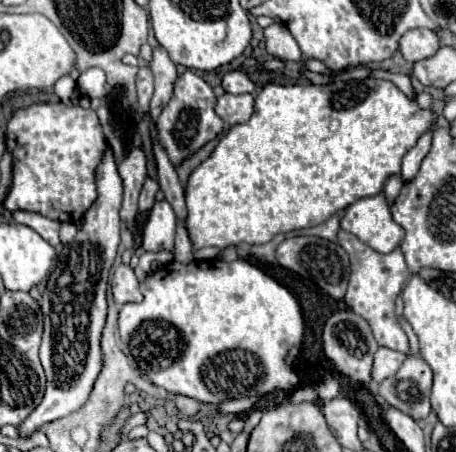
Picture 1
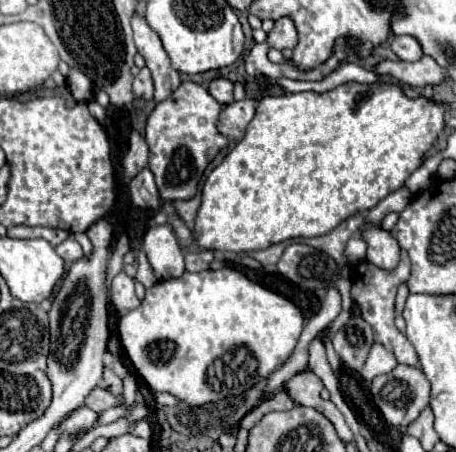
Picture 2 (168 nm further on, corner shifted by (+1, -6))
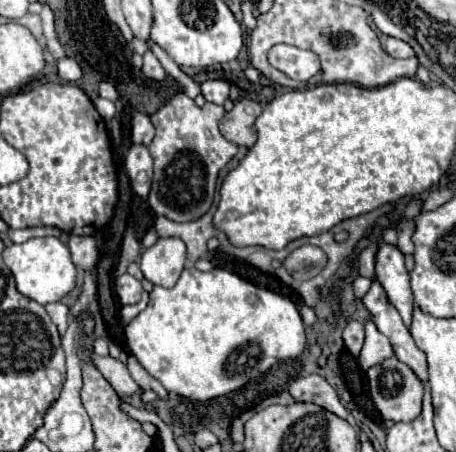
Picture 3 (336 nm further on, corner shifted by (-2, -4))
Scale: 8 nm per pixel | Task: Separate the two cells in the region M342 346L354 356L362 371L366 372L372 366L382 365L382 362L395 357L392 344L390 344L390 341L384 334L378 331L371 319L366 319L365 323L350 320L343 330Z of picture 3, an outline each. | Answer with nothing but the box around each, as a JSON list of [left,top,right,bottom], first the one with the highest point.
[[357,319,395,372],[342,320,365,360]]

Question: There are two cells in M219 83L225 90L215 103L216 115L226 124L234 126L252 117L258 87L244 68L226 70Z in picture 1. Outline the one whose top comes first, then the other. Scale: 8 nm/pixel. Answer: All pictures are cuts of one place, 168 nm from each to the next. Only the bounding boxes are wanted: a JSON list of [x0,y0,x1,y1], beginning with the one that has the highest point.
[[219,68,258,94],[215,92,255,126]]

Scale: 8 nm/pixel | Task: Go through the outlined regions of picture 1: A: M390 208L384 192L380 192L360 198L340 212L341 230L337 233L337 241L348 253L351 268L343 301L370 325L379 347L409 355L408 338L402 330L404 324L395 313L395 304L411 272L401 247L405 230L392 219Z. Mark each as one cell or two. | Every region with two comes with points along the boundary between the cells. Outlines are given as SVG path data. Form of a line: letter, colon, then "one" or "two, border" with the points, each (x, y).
A: two, border (341, 230), (350, 231), (377, 251), (384, 253), (390, 251), (396, 245), (400, 245)

